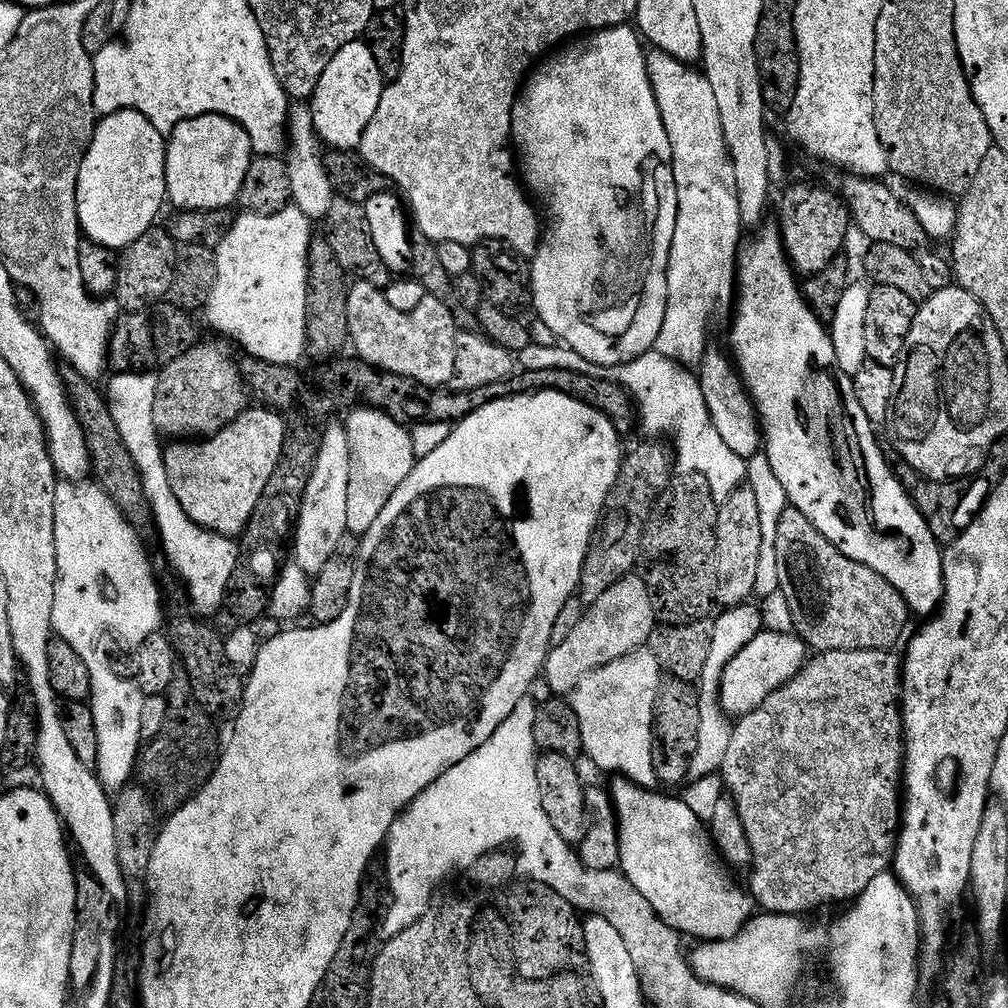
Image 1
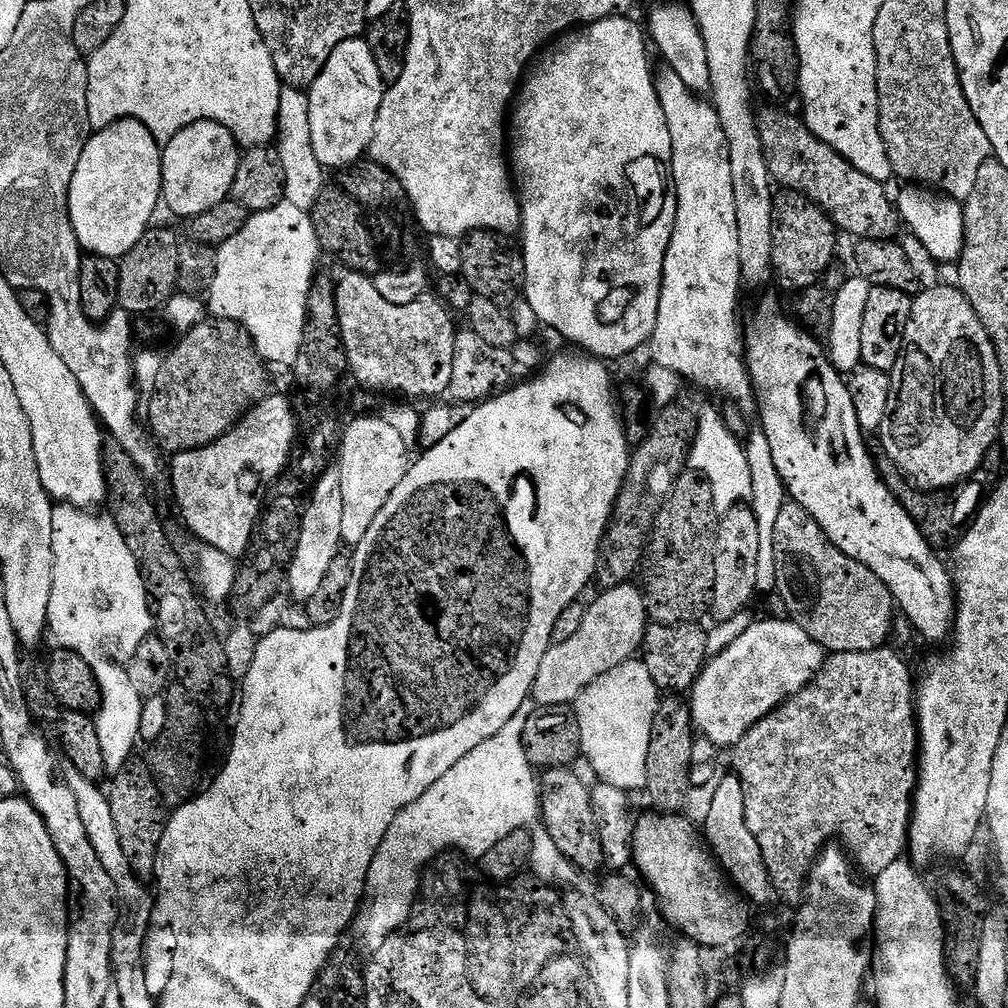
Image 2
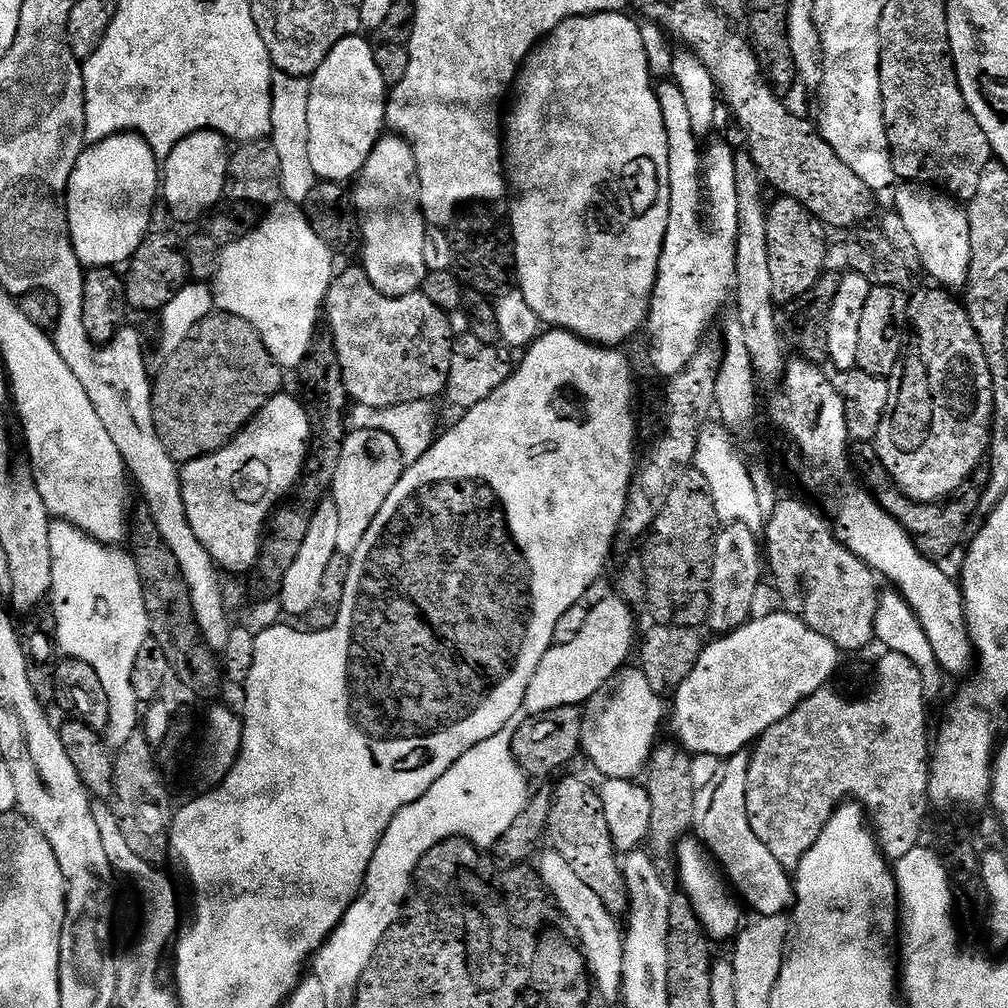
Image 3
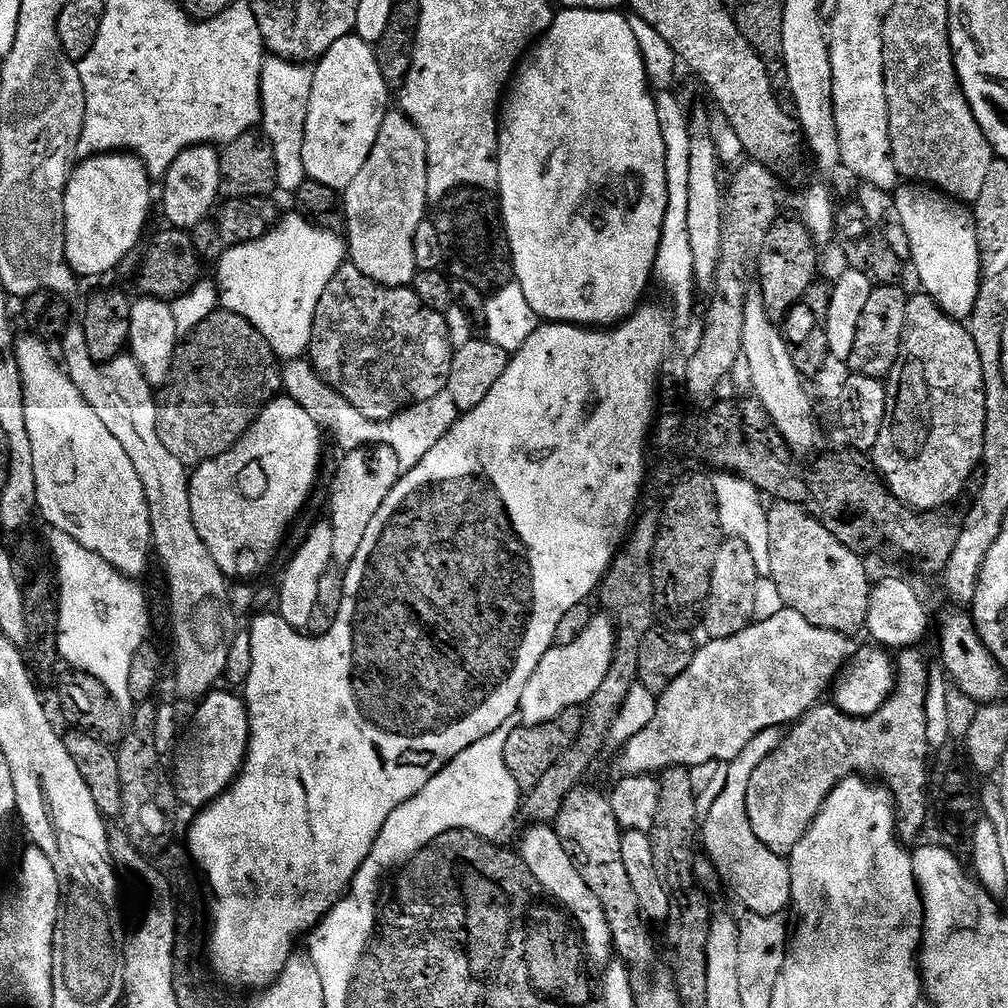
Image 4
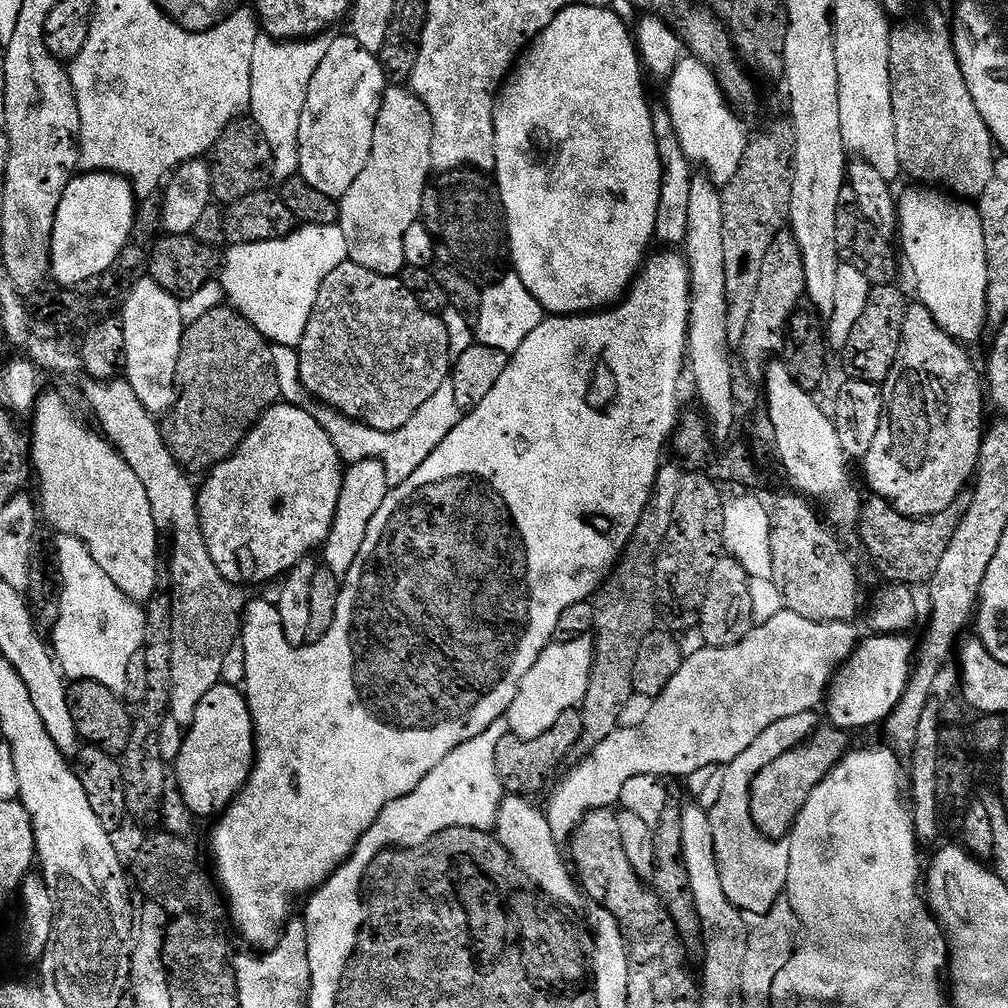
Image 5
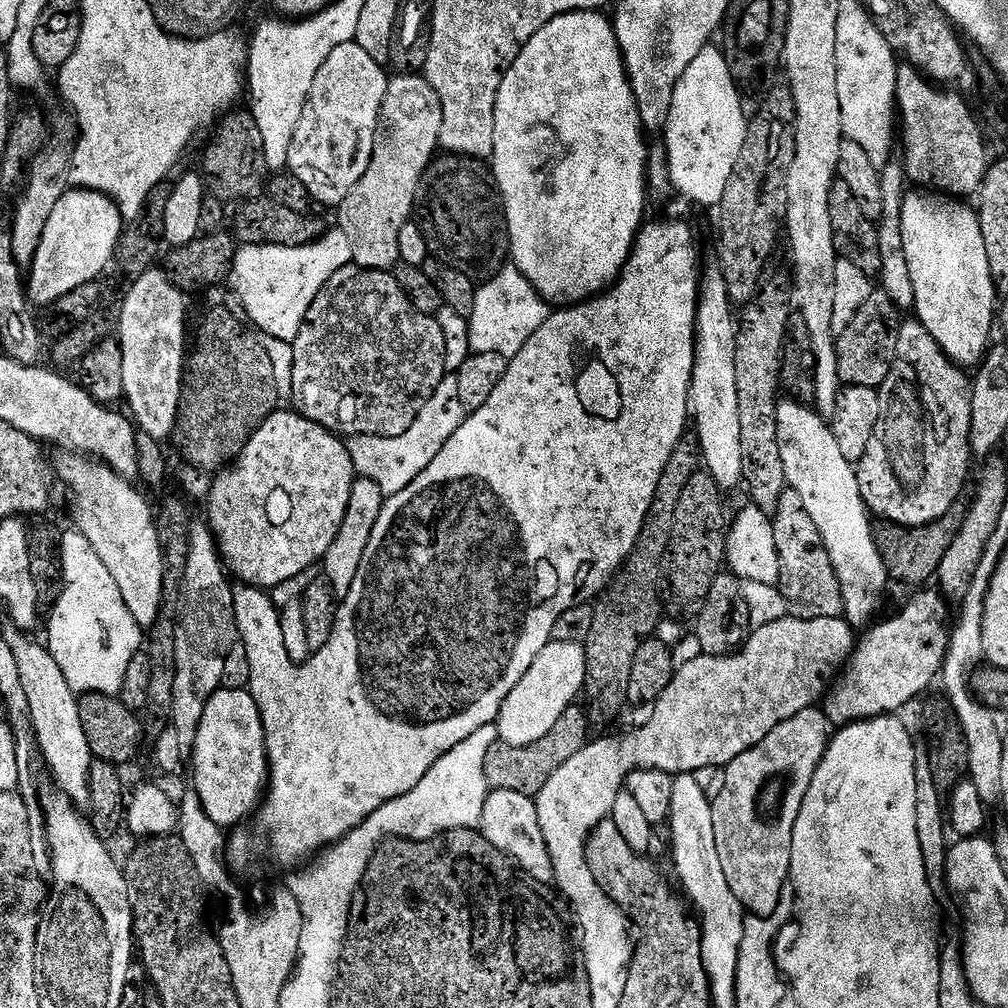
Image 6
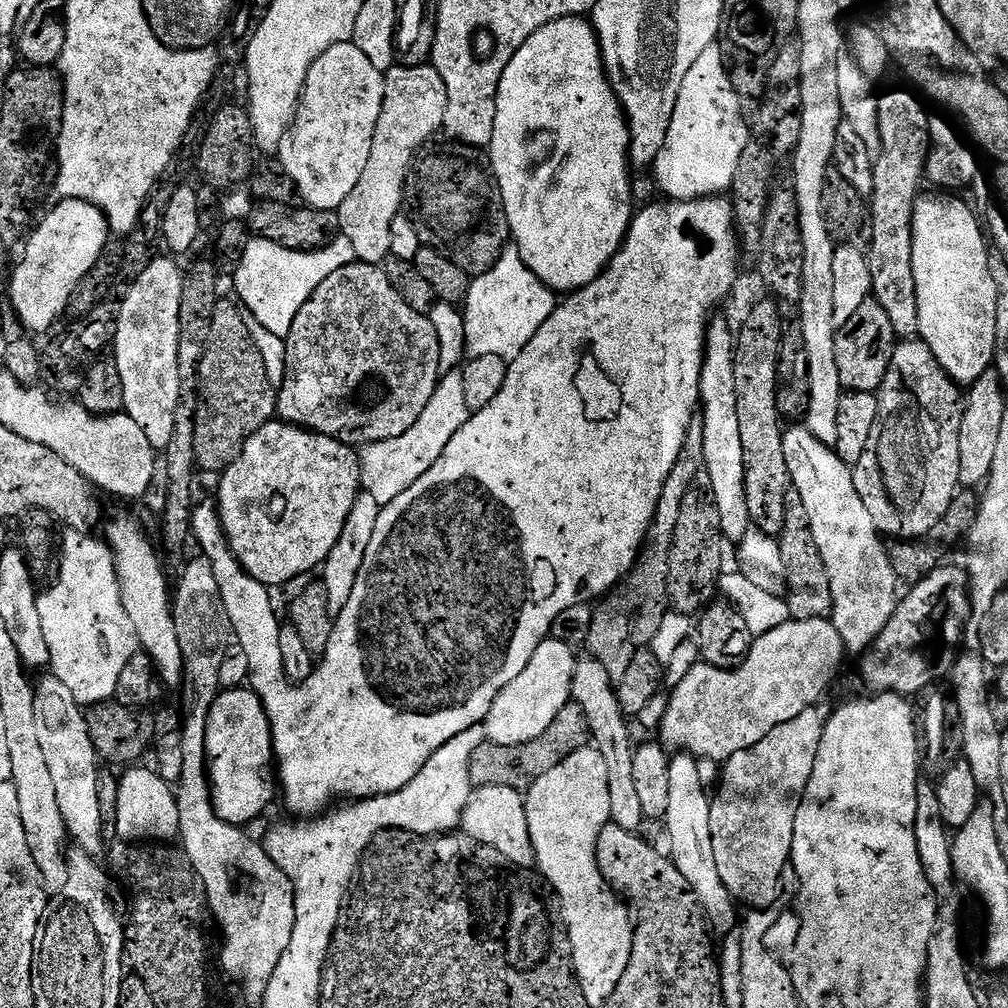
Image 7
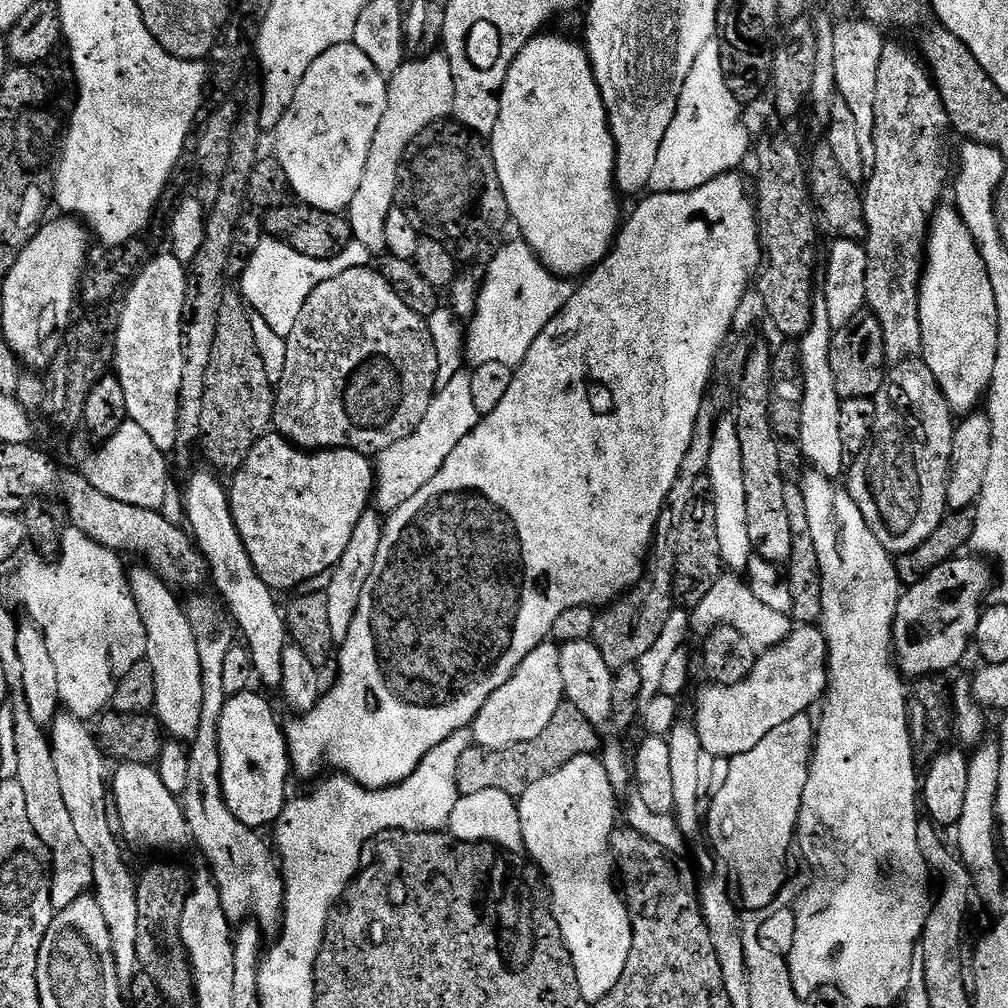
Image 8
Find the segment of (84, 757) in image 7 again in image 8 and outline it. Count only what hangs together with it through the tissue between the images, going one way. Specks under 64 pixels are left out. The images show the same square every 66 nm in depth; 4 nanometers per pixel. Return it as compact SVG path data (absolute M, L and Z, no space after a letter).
M67 710L61 711L52 719L50 743L54 754L54 771L62 785L62 802L66 802L66 810L70 810L70 819L74 822L74 834L78 834L78 842L90 858L94 895L102 906L102 918L106 918L106 926L110 930L117 982L121 986L127 986L141 967L138 950L135 949L142 929L136 897L137 877L128 869L128 864L116 845L118 836L109 829L106 806L110 801L110 788L106 780L104 784L106 756L93 729L88 727L79 716L73 716Z

